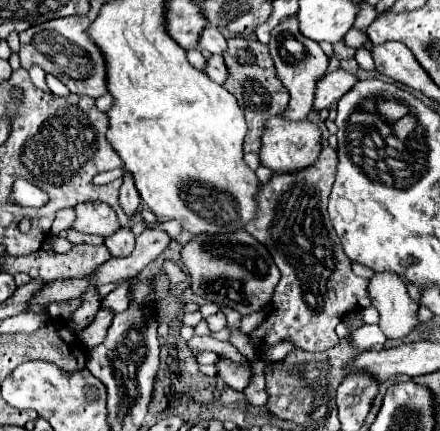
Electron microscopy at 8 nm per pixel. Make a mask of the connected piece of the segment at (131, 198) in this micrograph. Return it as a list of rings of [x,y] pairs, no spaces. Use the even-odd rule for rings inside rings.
[[[124,174],[126,182],[122,184],[122,190],[120,190],[120,206],[124,210],[126,216],[134,216],[140,208],[140,198],[138,198],[138,190],[134,190],[134,182],[130,178],[130,174]]]

